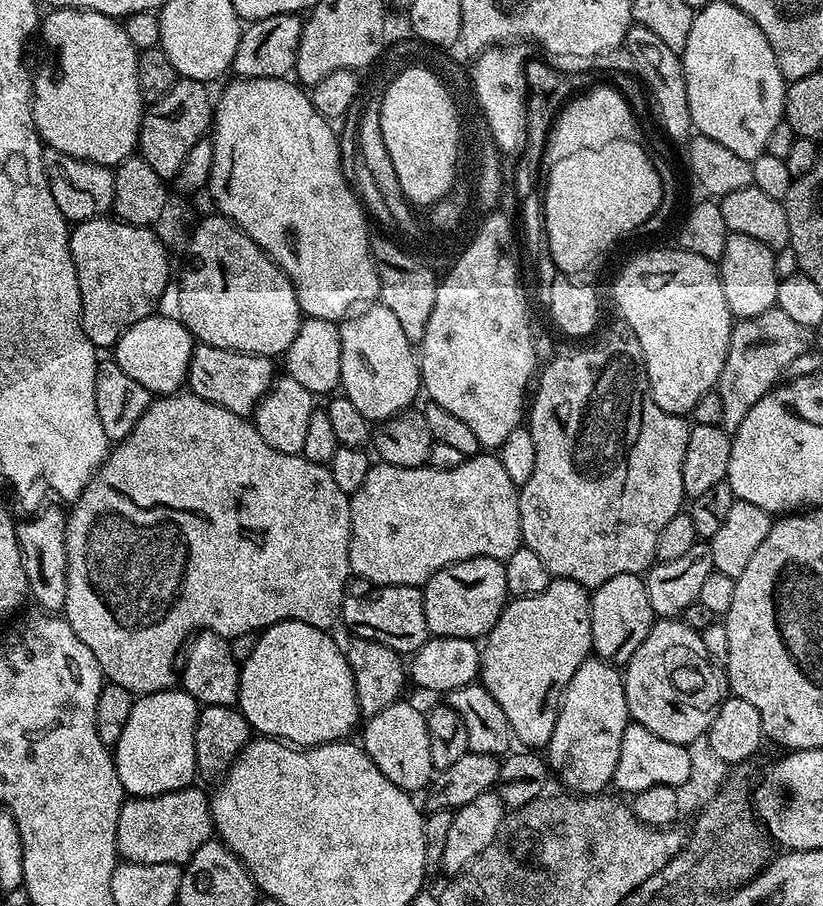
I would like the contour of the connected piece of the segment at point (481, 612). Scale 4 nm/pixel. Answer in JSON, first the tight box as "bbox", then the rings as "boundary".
{"bbox":[423,556,510,641],"boundary":[[[479,556],[438,570],[423,585],[426,626],[432,636],[479,641],[487,637],[510,599],[504,561]]]}

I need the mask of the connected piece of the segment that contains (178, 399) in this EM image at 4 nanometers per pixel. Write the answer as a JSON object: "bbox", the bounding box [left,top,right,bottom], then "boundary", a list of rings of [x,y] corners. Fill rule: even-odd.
{"bbox":[62,390,352,696],"boundary":[[[187,390],[161,396],[149,403],[148,409],[138,418],[134,430],[130,430],[130,434],[109,451],[102,466],[90,478],[86,490],[71,508],[67,513],[66,526],[68,589],[62,615],[74,634],[86,642],[94,658],[98,658],[98,666],[105,677],[134,694],[145,696],[170,687],[168,671],[172,668],[176,651],[180,647],[183,649],[189,637],[201,630],[231,638],[247,632],[259,633],[283,620],[306,622],[315,628],[328,630],[335,620],[341,619],[344,594],[350,583],[348,559],[352,537],[352,502],[349,493],[338,490],[326,464],[310,462],[302,454],[291,456],[274,450],[274,446],[267,444],[262,434],[258,434],[251,419],[234,414],[214,402],[206,402]]]}

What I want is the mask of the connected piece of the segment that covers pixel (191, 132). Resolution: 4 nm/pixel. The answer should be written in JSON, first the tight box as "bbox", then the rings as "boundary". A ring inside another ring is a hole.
{"bbox":[138,79,214,182],"boundary":[[[177,79],[176,85],[165,96],[151,101],[140,119],[140,143],[138,154],[150,162],[150,170],[165,182],[171,181],[180,172],[182,162],[194,142],[198,142],[212,127],[214,96],[208,93],[209,85],[203,80]]]}

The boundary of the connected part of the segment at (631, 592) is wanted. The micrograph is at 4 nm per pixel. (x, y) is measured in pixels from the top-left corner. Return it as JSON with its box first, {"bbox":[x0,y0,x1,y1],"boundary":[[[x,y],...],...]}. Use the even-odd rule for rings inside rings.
{"bbox":[590,574,654,666],"boundary":[[[618,574],[618,578],[610,578],[601,588],[595,589],[590,596],[592,609],[590,622],[592,623],[592,652],[601,660],[610,664],[623,666],[630,658],[634,658],[634,650],[642,646],[642,638],[650,634],[654,623],[650,598],[646,598],[646,586],[643,579],[637,574]]]}

